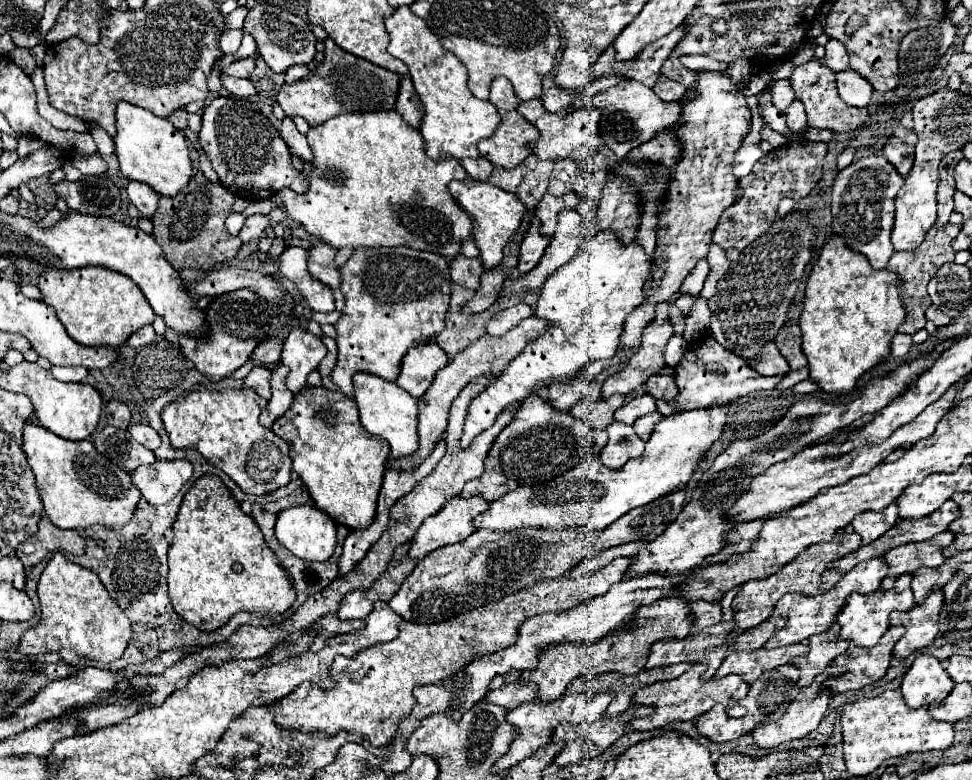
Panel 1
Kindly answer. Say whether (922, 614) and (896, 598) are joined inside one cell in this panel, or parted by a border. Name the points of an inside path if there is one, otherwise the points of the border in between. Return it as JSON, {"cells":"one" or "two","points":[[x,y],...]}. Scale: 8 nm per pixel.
{"cells":"two","points":[[890,626],[889,615],[893,611],[910,611],[911,609],[913,609],[913,607],[916,606]]}

